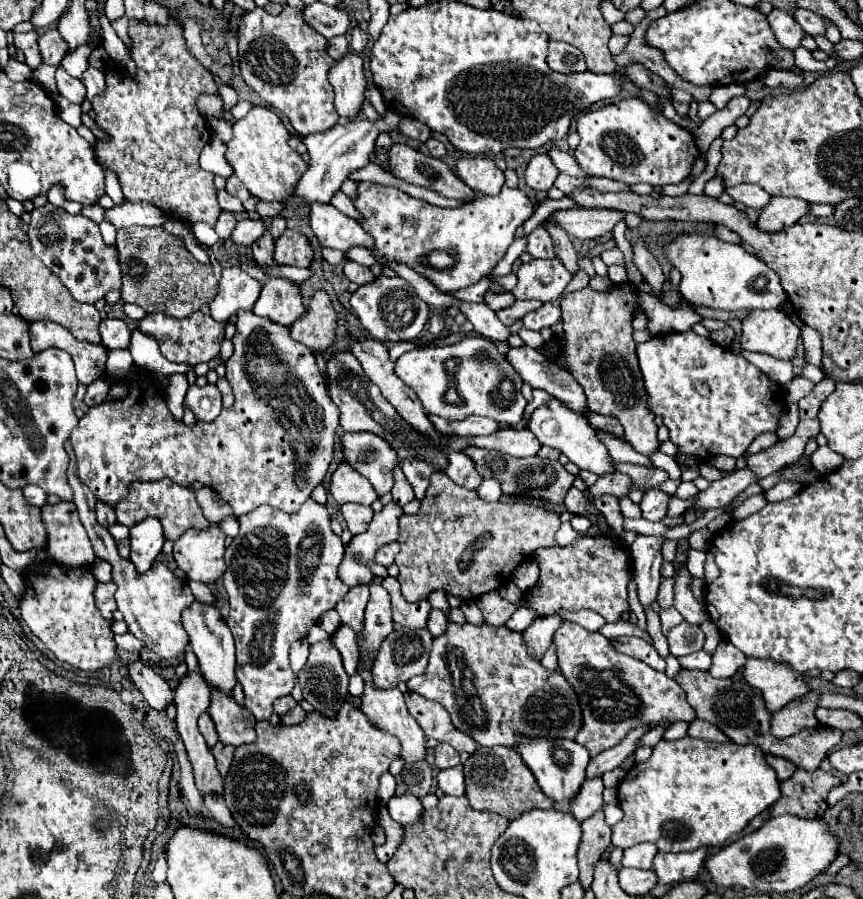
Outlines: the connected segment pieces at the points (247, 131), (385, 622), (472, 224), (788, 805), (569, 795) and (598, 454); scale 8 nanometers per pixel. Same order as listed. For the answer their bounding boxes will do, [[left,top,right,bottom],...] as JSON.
[[226,107,308,201],[358,583,394,659],[354,181,534,291],[742,767,842,835],[516,737,588,803],[528,397,614,475]]

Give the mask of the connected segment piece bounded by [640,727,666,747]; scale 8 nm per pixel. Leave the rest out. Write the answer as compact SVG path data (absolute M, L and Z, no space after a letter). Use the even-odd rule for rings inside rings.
M654 727L652 731L648 731L646 735L644 735L644 739L640 741L640 745L648 745L648 747L654 747L662 737L664 737L664 731L666 731L666 727Z

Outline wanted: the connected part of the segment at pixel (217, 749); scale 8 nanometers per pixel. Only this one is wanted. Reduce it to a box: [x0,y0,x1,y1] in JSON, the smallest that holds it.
[212,743,234,777]

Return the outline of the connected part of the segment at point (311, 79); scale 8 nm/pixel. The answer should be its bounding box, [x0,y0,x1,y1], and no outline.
[238,5,336,135]

